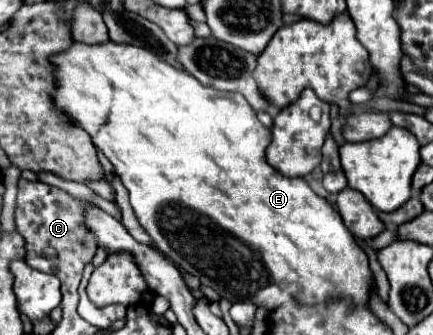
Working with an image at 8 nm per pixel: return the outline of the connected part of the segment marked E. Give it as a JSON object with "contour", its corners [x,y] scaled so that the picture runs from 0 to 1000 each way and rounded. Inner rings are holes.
{"contour":[[[166,125],[162,149],[148,149],[143,161],[125,161],[125,275],[120,275],[125,316],[143,328],[143,340],[157,340],[157,358],[199,388],[212,412],[212,430],[259,484],[268,525],[286,549],[286,561],[300,579],[300,609],[309,621],[309,639],[323,663],[323,675],[342,693],[356,734],[393,770],[406,794],[416,794],[425,812],[462,830],[467,848],[494,860],[503,878],[513,878],[531,901],[587,901],[591,913],[610,913],[617,925],[633,925],[647,913],[644,869],[670,866],[679,890],[693,907],[739,907],[762,878],[771,884],[799,884],[818,901],[818,913],[850,913],[850,866],[859,854],[859,812],[850,800],[850,764],[841,746],[818,722],[808,687],[794,675],[785,639],[748,597],[739,591],[702,531],[661,531],[642,507],[633,507],[614,472],[610,448],[628,418],[624,388],[591,352],[591,334],[577,322],[568,293],[559,281],[522,281],[508,269],[494,269],[485,257],[467,257],[448,227],[439,227],[425,209],[411,209],[393,197],[388,185],[374,185],[356,155],[309,137],[309,131],[273,131],[273,125],[236,125],[236,131],[199,131],[199,125]]]}

